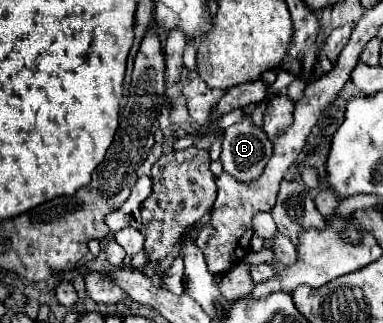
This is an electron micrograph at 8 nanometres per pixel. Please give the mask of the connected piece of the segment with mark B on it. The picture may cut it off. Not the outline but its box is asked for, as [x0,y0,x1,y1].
[223,118,271,182]

